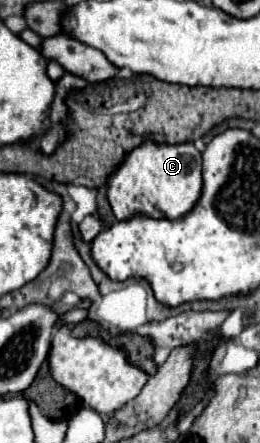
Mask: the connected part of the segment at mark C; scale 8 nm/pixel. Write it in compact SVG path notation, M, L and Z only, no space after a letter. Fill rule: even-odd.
M145 140L107 176L107 200L117 220L127 220L133 214L145 214L151 218L181 218L197 204L201 188L201 154L191 142L157 144L153 140Z

